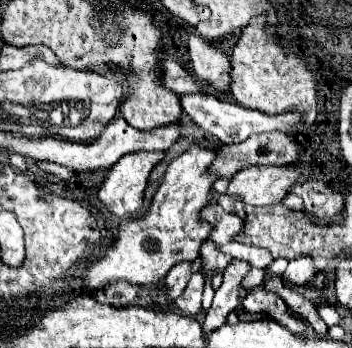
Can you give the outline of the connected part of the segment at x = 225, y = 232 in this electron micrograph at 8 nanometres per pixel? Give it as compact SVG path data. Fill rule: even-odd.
M219 204L205 208L203 218L215 226L213 232L211 232L211 238L213 238L217 244L233 242L233 240L237 238L237 234L241 234L243 220L241 220L239 216L233 216L233 214L229 214L229 212L225 212Z

